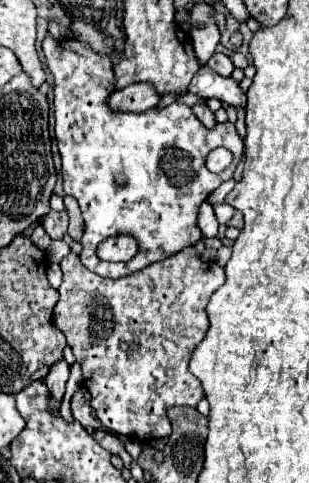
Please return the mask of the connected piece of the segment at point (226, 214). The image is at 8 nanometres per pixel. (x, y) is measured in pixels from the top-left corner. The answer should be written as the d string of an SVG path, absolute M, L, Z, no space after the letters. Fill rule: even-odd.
M219 203L213 209L215 209L215 217L217 217L219 223L227 223L233 217L233 213L235 213L235 209L231 205L227 205L227 203Z

